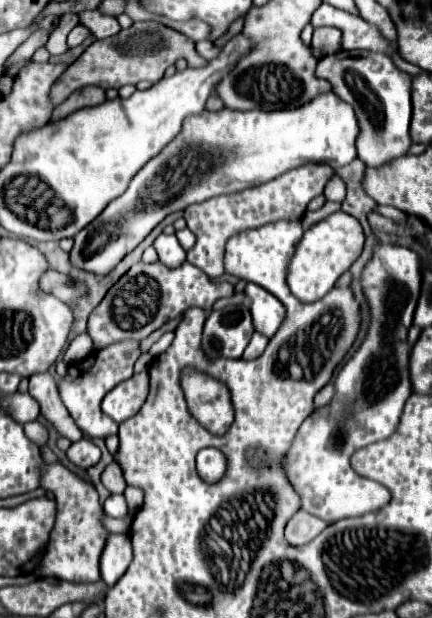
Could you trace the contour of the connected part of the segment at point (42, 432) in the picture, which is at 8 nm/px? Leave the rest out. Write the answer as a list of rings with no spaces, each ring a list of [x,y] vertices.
[[[36,420],[24,424],[24,434],[26,434],[34,444],[38,444],[38,446],[44,446],[46,440],[48,440],[48,430],[46,430],[40,422],[36,422]]]

